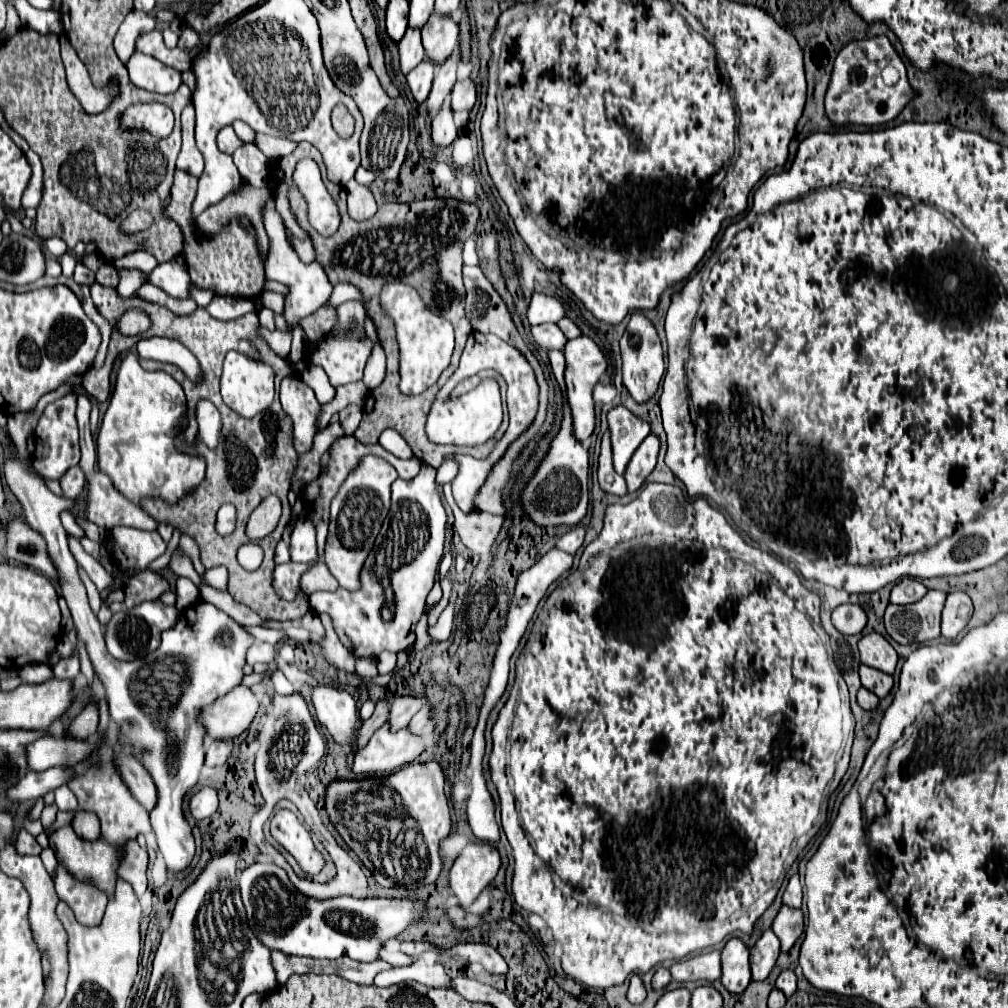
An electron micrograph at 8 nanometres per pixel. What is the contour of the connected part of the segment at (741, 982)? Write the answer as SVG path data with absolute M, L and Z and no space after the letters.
M733 937L727 941L721 951L721 981L731 993L743 993L751 981L751 963L749 963L749 947Z

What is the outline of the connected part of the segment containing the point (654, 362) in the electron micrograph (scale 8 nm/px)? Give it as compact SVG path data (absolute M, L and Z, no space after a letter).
M633 313L629 319L629 325L621 337L621 357L623 357L623 385L637 403L645 403L649 397L655 395L661 383L661 377L665 373L665 361L657 329L643 313Z

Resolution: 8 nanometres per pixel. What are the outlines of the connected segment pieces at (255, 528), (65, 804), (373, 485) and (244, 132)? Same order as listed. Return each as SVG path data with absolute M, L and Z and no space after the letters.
M269 495L265 497L257 507L255 511L251 513L249 517L249 523L247 523L247 537L251 541L255 539L263 539L265 535L269 535L277 523L279 523L279 517L281 517L281 501L277 495Z
M69 787L55 791L55 805L59 807L59 811L77 811L77 799Z
M365 457L359 463L359 469L355 469L355 473L347 477L337 497L331 501L331 523L325 543L325 563L343 589L361 589L361 569L373 549L383 519L387 517L385 511L388 512L391 505L391 485L397 478L397 471L387 461L379 457Z
M235 121L235 123L233 123L233 129L235 129L237 137L239 137L243 143L255 143L255 131L253 131L249 125L245 125L243 121Z

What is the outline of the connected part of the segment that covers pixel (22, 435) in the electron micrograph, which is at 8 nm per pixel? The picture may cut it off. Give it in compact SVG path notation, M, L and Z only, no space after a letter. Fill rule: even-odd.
M61 385L61 387L57 387L55 391L43 395L43 397L39 399L39 403L35 405L33 411L29 411L29 413L19 413L19 415L9 415L7 429L9 429L9 435L11 435L13 443L15 443L16 452L19 453L21 459L29 457L30 455L27 447L25 447L25 441L27 441L27 437L35 431L35 425L37 425L37 421L39 421L39 417L41 417L41 413L43 413L43 409L45 409L51 401L63 397L67 391L73 391L73 389L67 387L67 385Z

